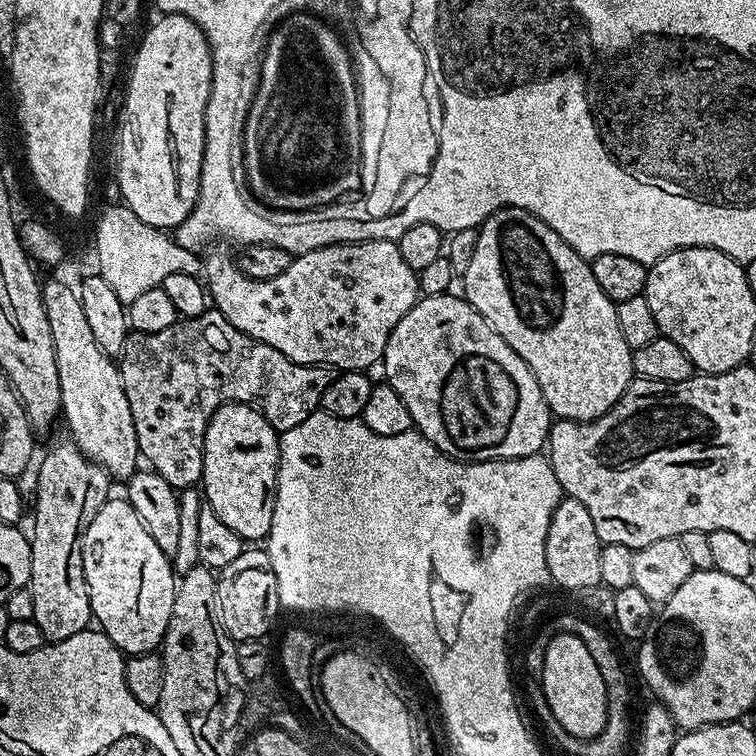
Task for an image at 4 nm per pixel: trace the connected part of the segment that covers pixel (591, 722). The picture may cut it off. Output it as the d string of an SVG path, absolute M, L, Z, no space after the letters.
M565 632L553 635L546 646L546 658L538 677L539 691L555 718L574 738L593 739L602 734L607 718L606 686L598 662L594 662L586 642L574 634Z

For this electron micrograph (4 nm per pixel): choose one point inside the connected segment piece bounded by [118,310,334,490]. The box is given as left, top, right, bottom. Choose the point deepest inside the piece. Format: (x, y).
(175, 379)

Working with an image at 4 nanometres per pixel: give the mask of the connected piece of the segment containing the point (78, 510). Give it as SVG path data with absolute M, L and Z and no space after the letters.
M56 444L36 468L36 517L30 531L30 578L28 589L34 594L31 620L42 630L45 641L74 638L93 623L90 594L84 581L84 568L74 562L82 530L109 499L110 477L102 466L87 460L75 444Z

